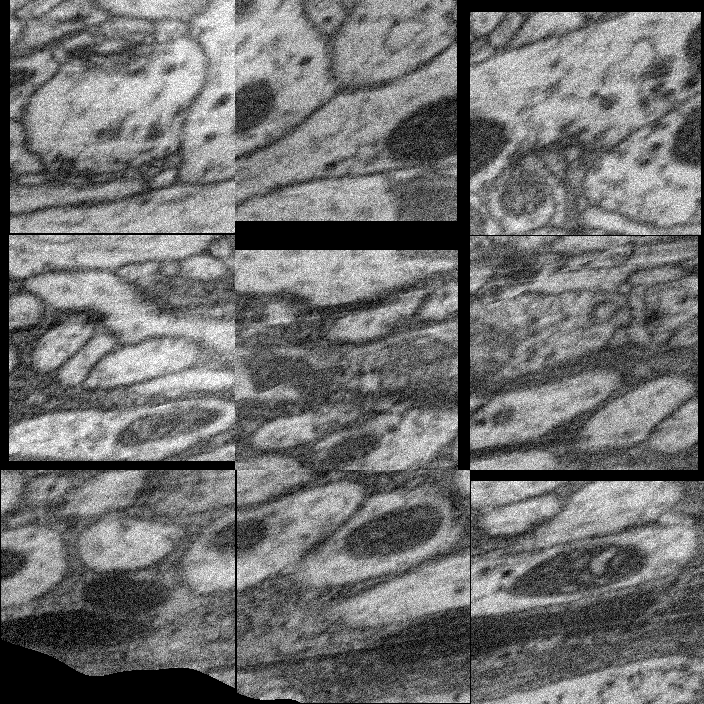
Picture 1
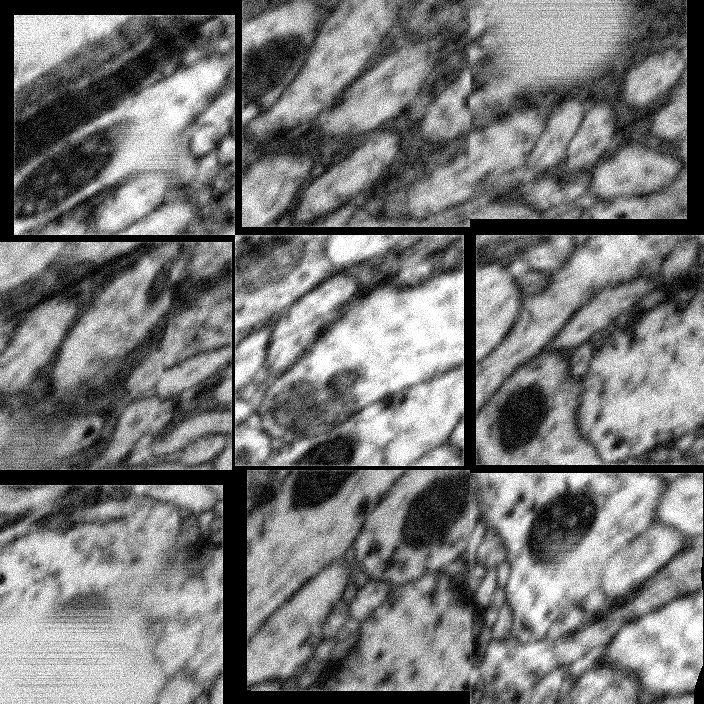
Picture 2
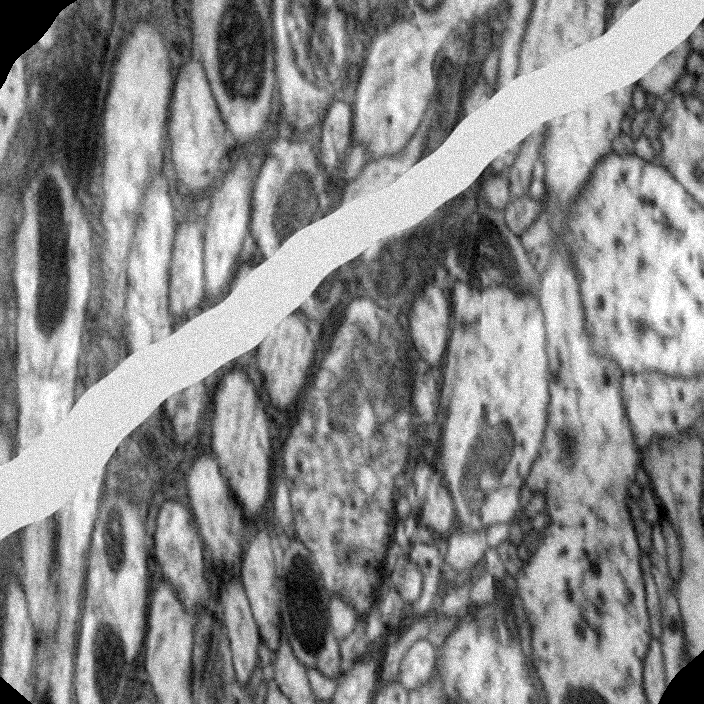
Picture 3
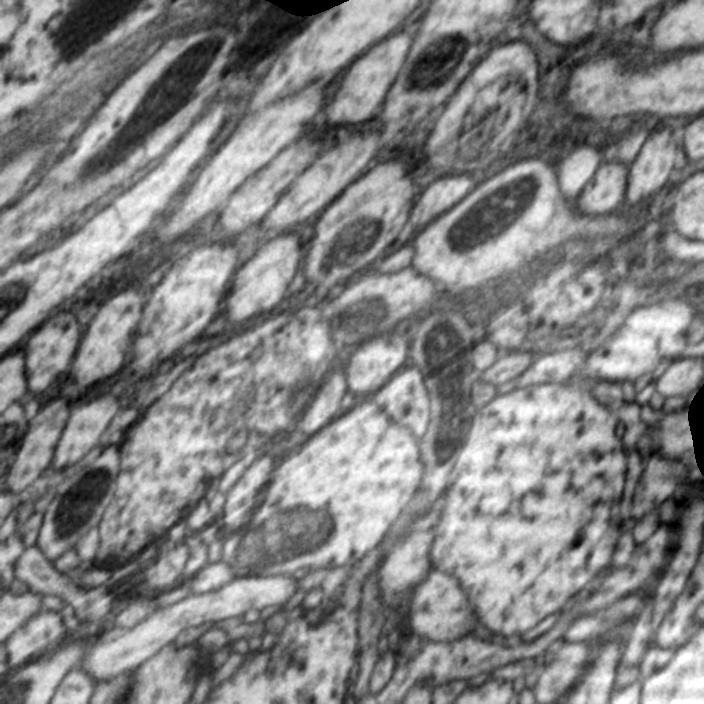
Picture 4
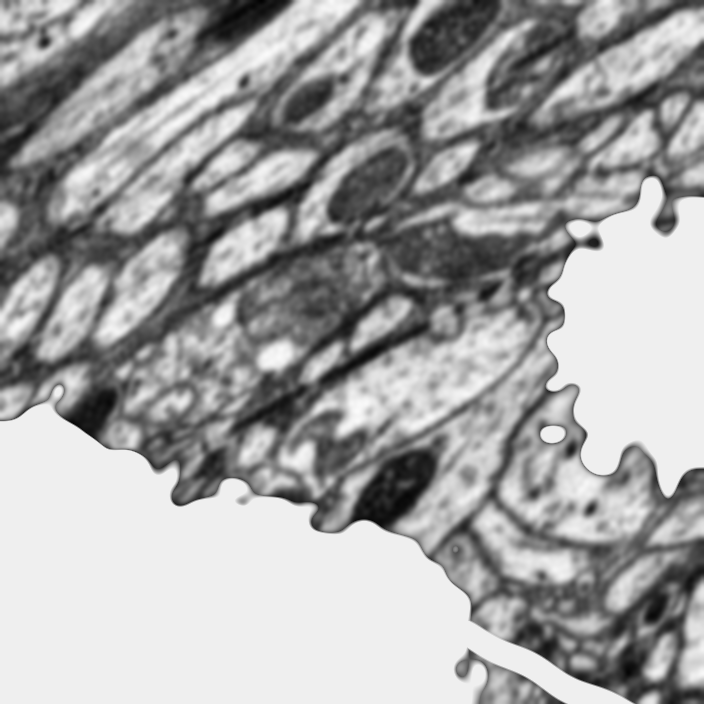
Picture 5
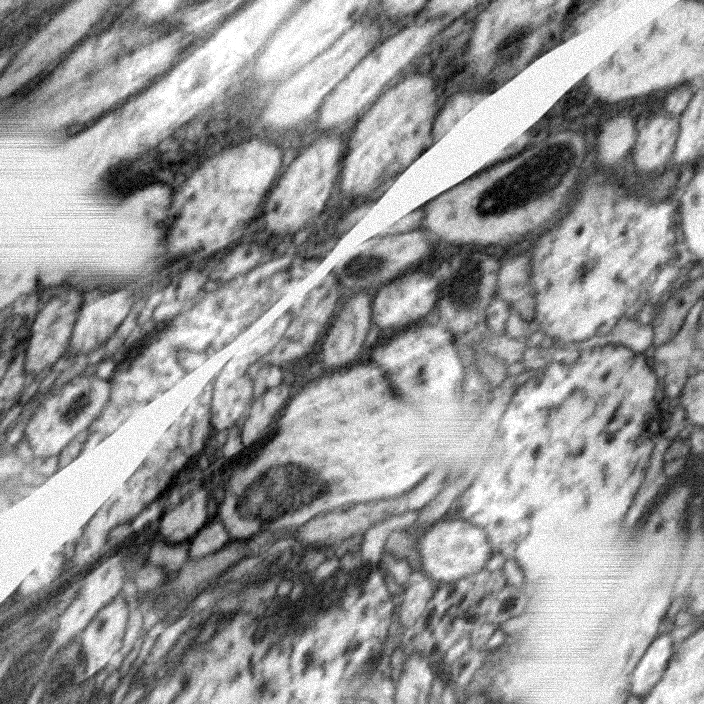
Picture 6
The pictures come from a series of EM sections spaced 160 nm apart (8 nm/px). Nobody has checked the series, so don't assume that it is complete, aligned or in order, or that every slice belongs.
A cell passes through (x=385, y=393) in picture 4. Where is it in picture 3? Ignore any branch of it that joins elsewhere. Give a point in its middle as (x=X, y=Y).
(x=470, y=305)

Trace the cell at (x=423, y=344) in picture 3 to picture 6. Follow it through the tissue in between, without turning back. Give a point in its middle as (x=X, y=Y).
(x=408, y=299)

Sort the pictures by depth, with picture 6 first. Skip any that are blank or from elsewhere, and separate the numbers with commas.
6, 4, 3, 5, 1, 2

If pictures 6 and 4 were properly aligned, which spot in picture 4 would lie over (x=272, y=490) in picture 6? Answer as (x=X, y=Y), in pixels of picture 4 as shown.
(x=258, y=542)

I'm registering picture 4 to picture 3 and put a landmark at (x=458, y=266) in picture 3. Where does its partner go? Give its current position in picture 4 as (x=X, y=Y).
(x=428, y=358)

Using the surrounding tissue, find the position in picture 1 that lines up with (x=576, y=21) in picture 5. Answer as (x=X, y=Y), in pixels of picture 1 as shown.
(x=101, y=505)

